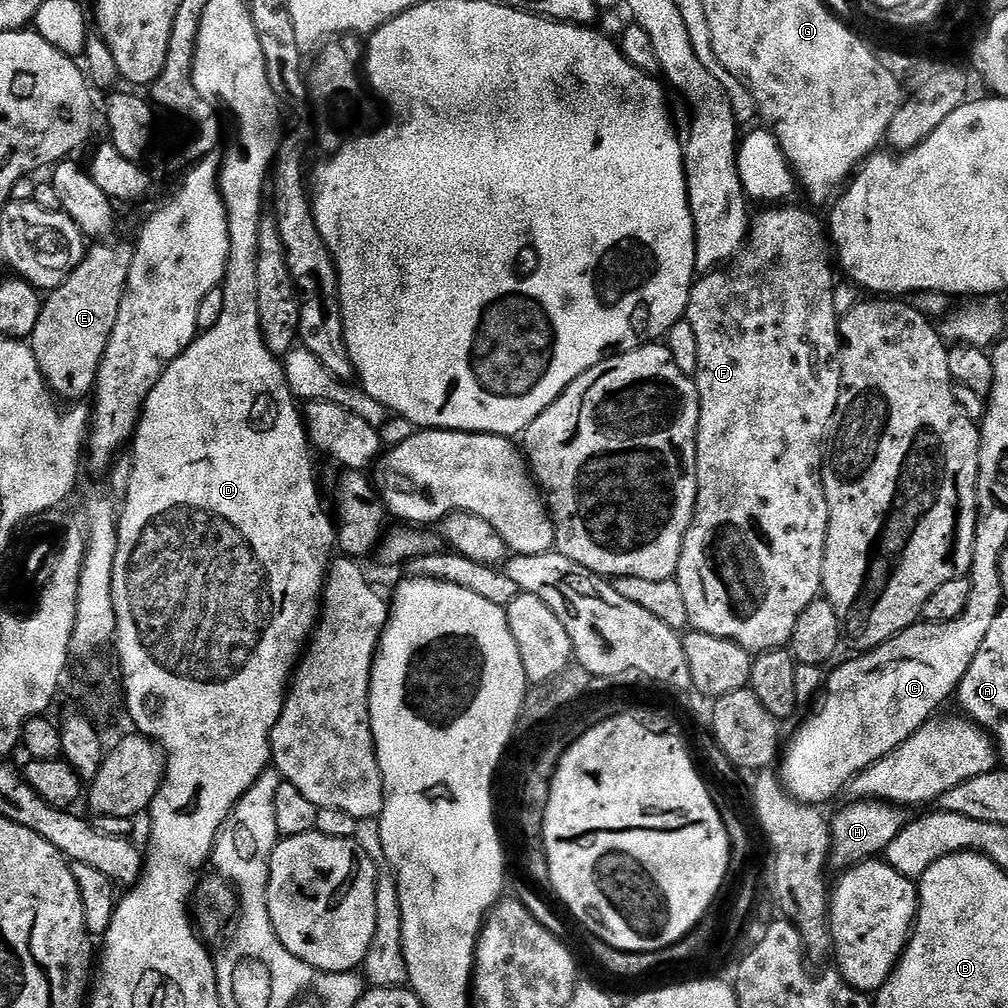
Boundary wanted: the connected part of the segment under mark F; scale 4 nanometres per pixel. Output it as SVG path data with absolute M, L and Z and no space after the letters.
M792 206L765 207L751 217L748 238L740 253L714 272L705 272L693 283L688 299L686 318L694 326L698 338L698 366L696 389L700 395L700 417L696 435L696 477L698 494L690 530L682 542L682 554L674 579L682 586L686 602L688 623L695 631L714 634L718 638L733 640L746 651L759 654L774 652L791 645L794 625L802 610L821 595L824 579L822 566L826 554L828 533L828 507L820 468L824 464L824 441L834 418L840 397L840 321L836 312L836 276L834 256L830 251L830 237L825 225L812 212Z

